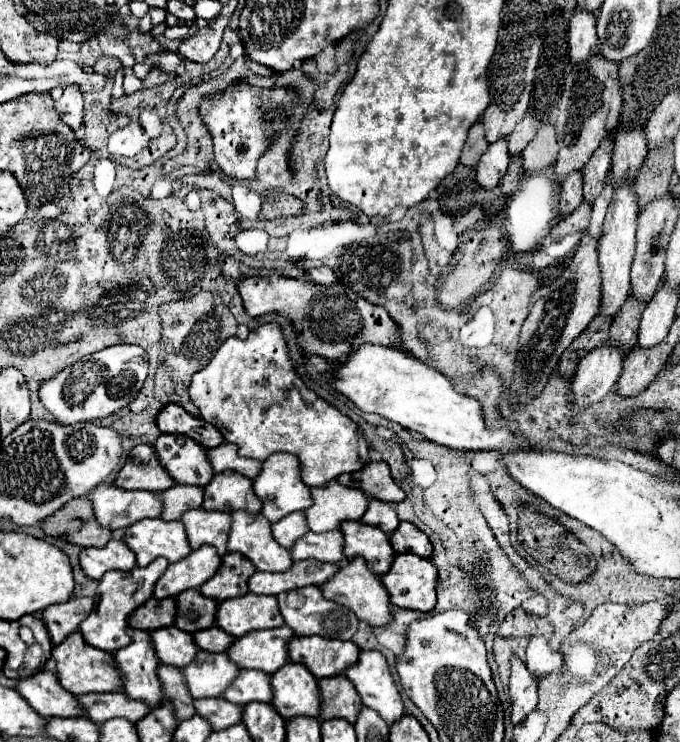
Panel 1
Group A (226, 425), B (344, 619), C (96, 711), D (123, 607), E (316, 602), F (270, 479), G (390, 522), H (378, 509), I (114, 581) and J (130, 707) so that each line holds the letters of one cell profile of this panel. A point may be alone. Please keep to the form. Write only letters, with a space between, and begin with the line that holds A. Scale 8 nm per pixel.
A
B E
C J
D I
F
G H

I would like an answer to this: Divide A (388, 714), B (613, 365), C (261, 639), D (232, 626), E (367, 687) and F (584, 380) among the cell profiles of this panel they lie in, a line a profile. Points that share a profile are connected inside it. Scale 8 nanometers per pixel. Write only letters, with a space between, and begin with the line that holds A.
A E
B F
C
D

